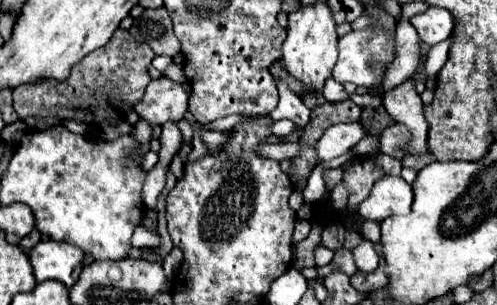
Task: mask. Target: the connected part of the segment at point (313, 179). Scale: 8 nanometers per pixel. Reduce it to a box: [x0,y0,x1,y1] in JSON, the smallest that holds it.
[302,154,350,203]

